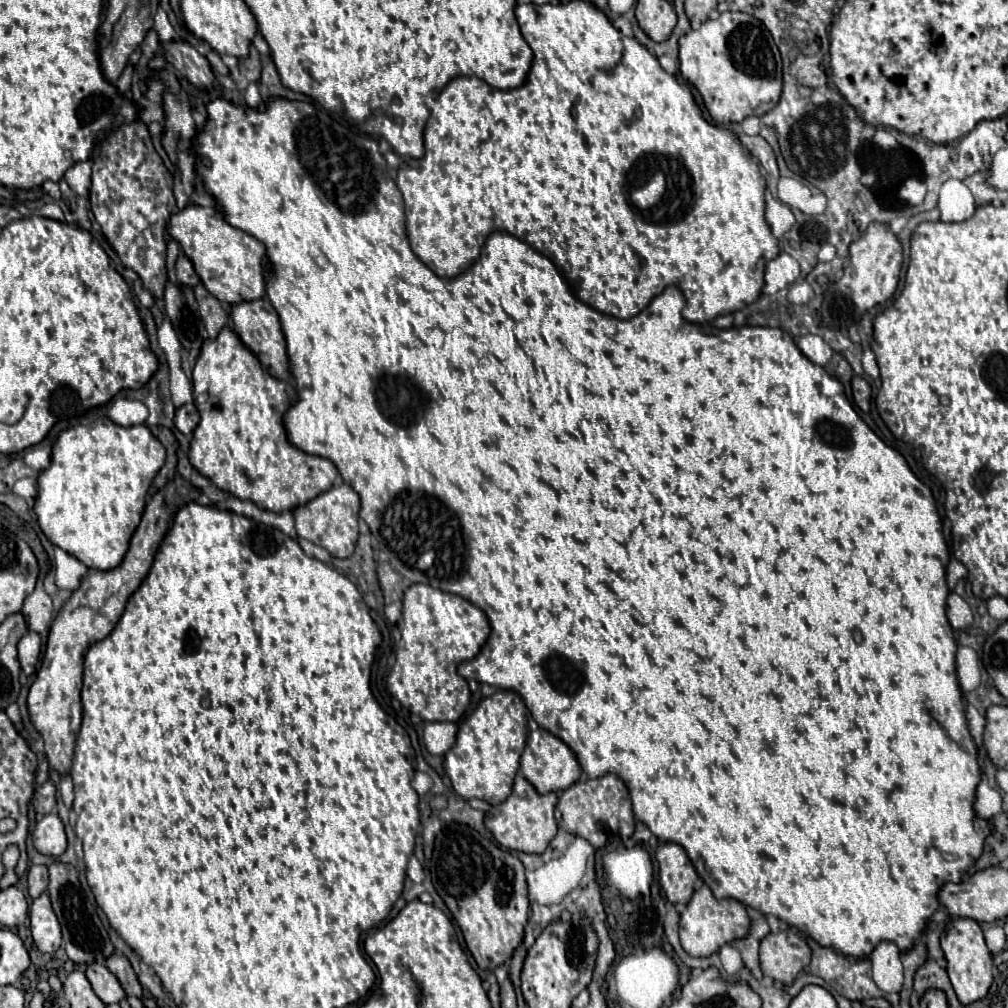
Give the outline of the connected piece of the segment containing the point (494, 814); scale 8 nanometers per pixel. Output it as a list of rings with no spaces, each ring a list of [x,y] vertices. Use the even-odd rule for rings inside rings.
[[[517,774],[513,792],[511,796],[493,808],[489,814],[485,814],[485,828],[493,834],[493,838],[507,850],[517,850],[517,852],[527,852],[527,854],[543,854],[549,842],[557,836],[557,822],[555,822],[555,804],[557,804],[557,794],[537,794],[533,786]]]

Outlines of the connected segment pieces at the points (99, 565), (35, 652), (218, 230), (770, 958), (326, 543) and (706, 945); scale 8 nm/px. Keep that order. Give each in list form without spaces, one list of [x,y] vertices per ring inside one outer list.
[[[101,416],[89,426],[73,426],[59,434],[53,444],[51,464],[39,472],[37,496],[33,512],[43,534],[61,550],[69,552],[89,568],[111,570],[119,566],[127,552],[129,538],[141,520],[145,508],[147,490],[165,462],[165,448],[149,432],[145,424],[139,426],[119,426],[109,416]]]
[[[27,632],[19,640],[19,662],[27,676],[31,676],[35,672],[39,654],[41,654],[41,636],[37,632]]]
[[[185,206],[183,210],[171,214],[165,230],[169,238],[179,242],[181,252],[193,262],[193,268],[201,278],[203,286],[219,302],[237,304],[243,300],[257,300],[265,296],[265,280],[261,266],[265,246],[247,232],[227,224],[217,208]]]
[[[785,928],[761,940],[759,958],[765,976],[789,986],[795,976],[809,966],[811,948],[793,928]]]
[[[335,484],[329,492],[319,494],[309,504],[293,510],[297,534],[301,538],[329,550],[331,556],[335,556],[335,558],[349,558],[355,552],[355,544],[359,538],[359,526],[357,526],[359,508],[361,508],[361,500],[359,500],[357,492],[347,484]]]
[[[701,884],[691,900],[687,902],[683,914],[681,914],[681,944],[683,948],[693,956],[709,956],[717,952],[725,942],[733,942],[735,938],[745,936],[745,930],[749,930],[749,916],[745,906],[739,900],[725,898],[717,900],[707,884]]]

